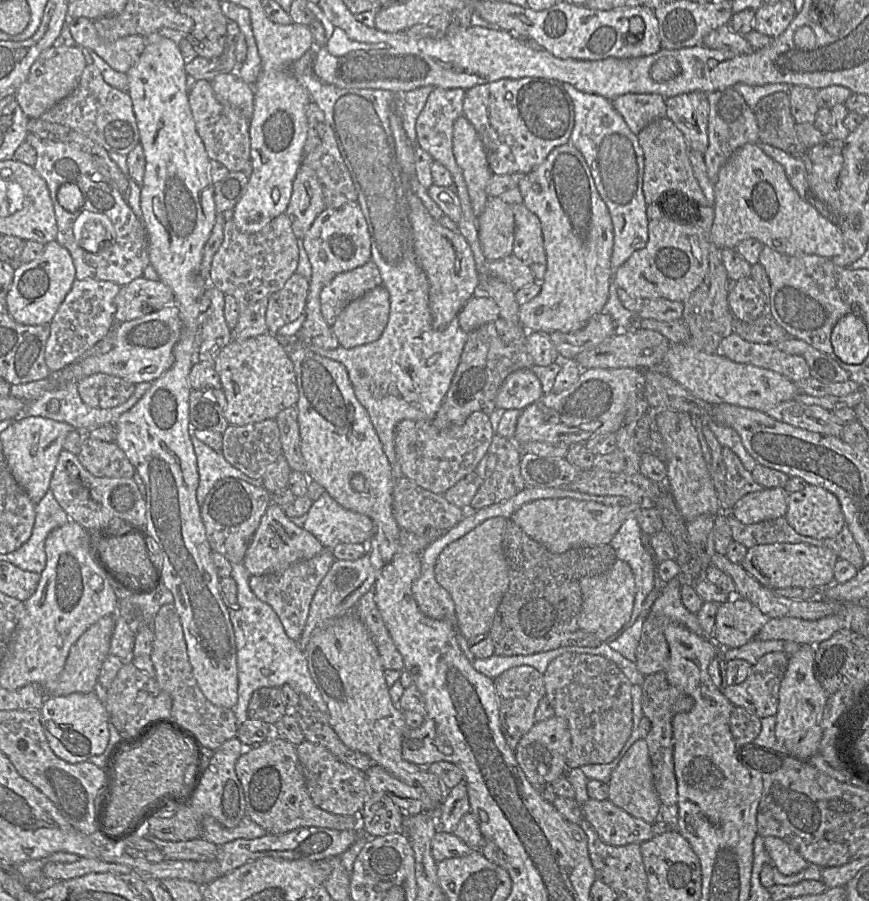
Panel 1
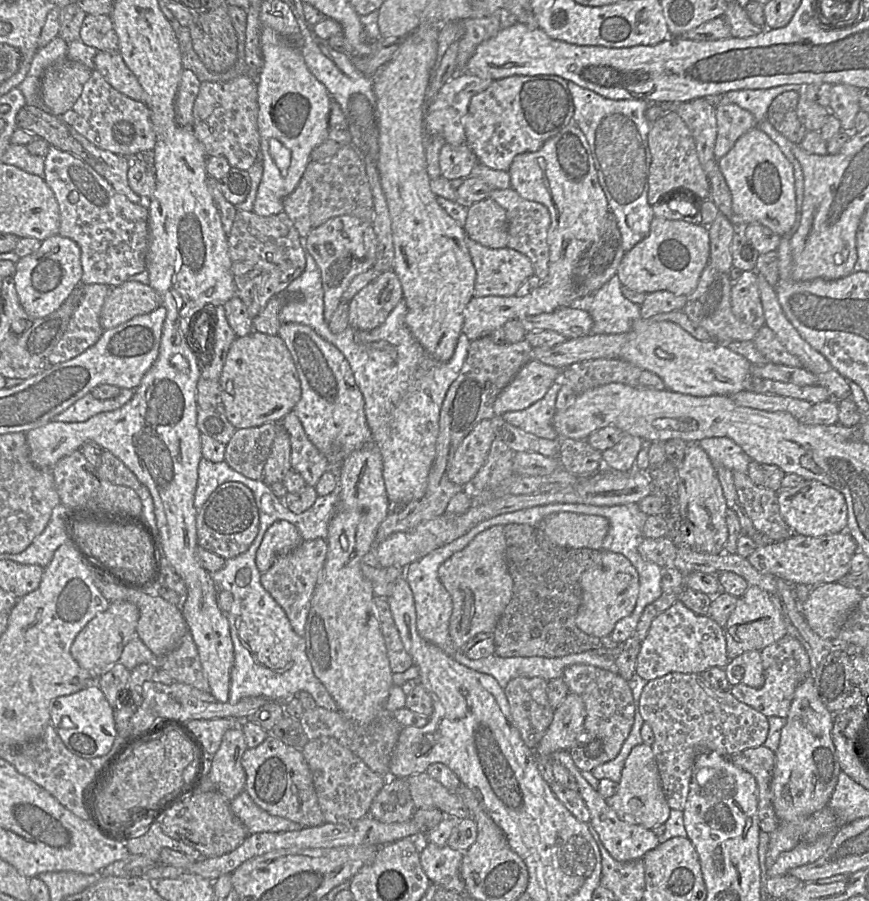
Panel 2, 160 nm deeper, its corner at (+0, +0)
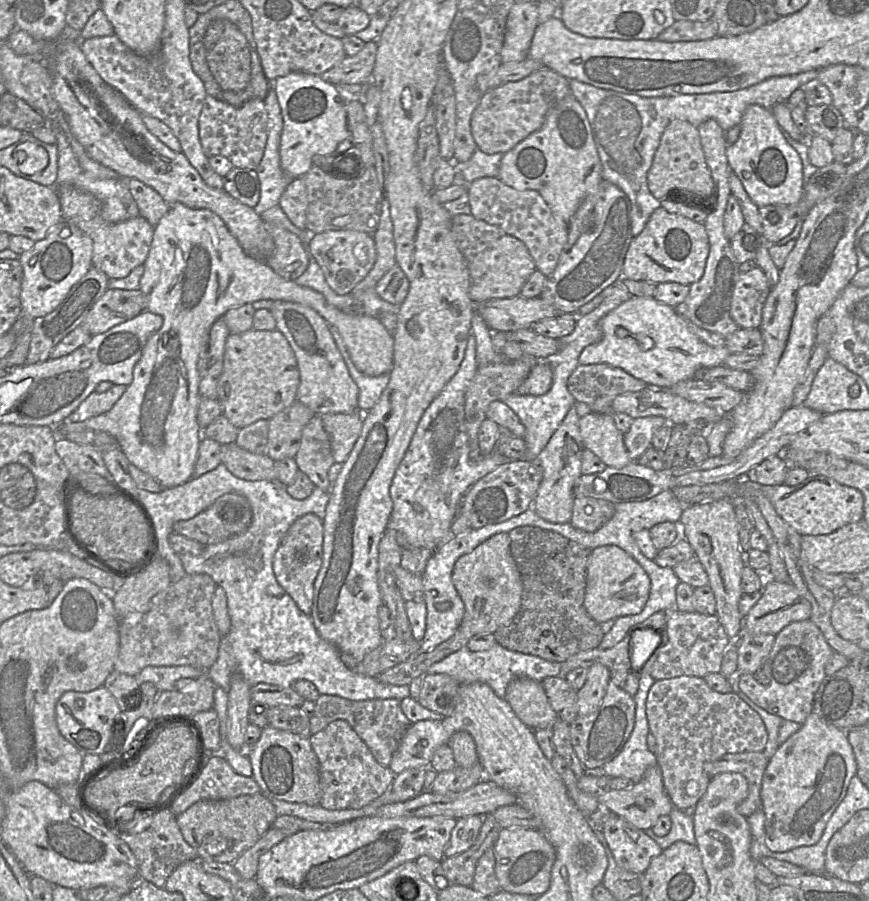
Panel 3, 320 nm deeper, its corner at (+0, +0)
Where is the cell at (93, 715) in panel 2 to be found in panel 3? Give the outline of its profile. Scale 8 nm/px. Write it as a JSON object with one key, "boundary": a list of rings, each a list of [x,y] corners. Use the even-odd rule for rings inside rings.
{"boundary":[[[103,686],[91,692],[68,691],[62,694],[55,706],[55,721],[60,735],[72,744],[82,756],[100,755],[111,738],[116,716],[121,713],[113,695]],[[76,701],[83,701],[83,708],[76,709]]]}

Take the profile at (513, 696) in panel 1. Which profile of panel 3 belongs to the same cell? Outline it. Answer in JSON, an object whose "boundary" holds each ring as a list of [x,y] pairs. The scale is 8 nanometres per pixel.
{"boundary":[[[550,676],[541,682],[549,703],[556,712],[557,717],[567,723],[578,716],[577,713],[577,692],[566,681],[564,676]]]}

